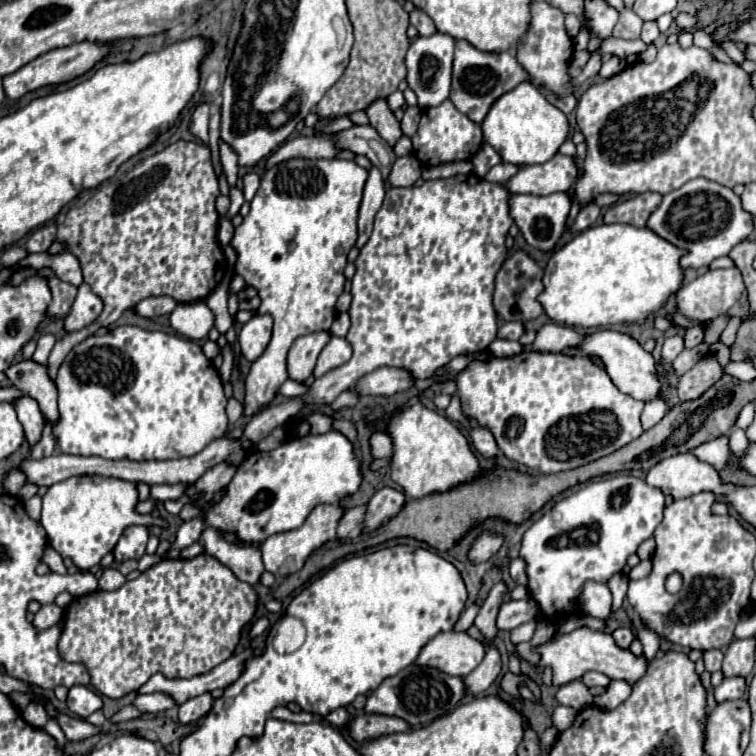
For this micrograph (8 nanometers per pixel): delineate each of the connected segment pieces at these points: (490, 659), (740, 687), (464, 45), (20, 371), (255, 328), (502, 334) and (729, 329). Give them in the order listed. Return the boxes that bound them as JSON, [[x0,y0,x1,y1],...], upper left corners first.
[[464,646,502,698],[714,678,746,704],[450,40,530,122],[6,358,58,426],[238,316,272,362],[498,322,524,340],[720,318,744,346]]

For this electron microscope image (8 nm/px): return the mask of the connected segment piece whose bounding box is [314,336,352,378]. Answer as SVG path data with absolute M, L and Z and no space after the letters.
M332 336L330 342L324 346L324 350L318 356L318 364L314 368L314 378L324 376L332 368L340 368L340 364L346 364L352 358L352 346L346 338Z

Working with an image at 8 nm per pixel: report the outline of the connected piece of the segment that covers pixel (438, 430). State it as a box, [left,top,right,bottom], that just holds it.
[388,402,486,500]

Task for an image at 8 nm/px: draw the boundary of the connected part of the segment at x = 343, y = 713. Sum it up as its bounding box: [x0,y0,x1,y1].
[326,708,348,728]

